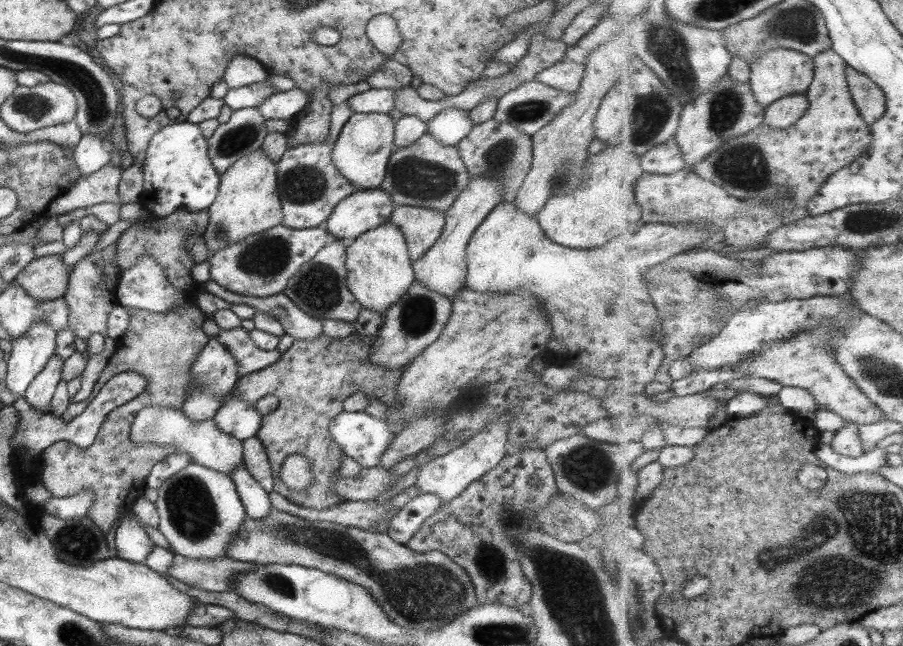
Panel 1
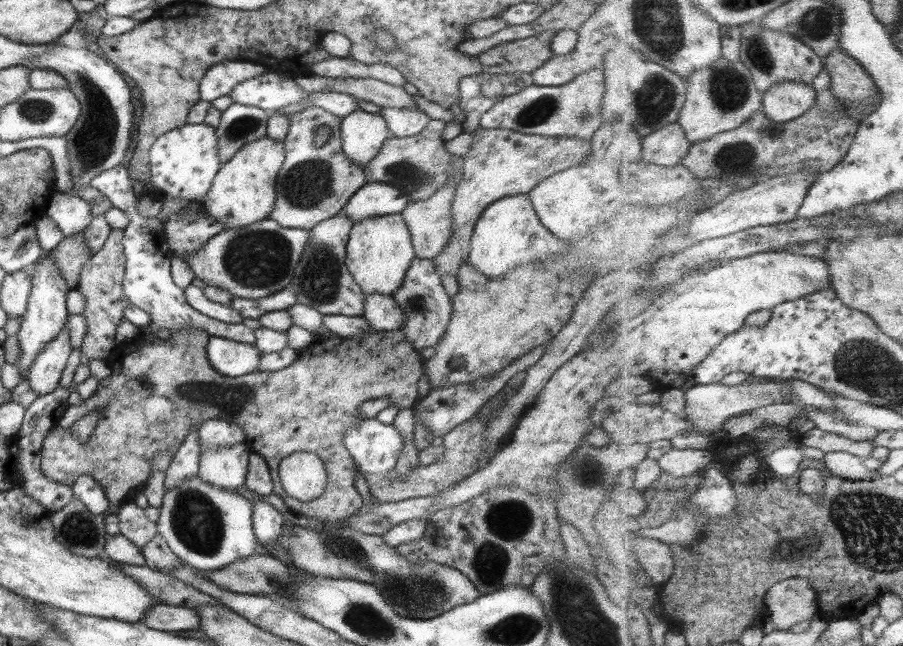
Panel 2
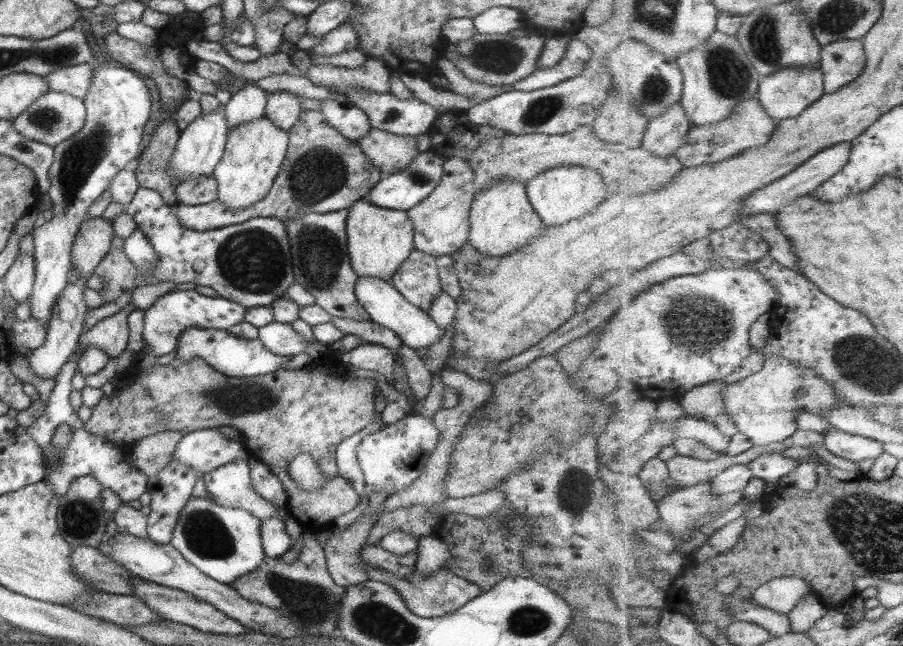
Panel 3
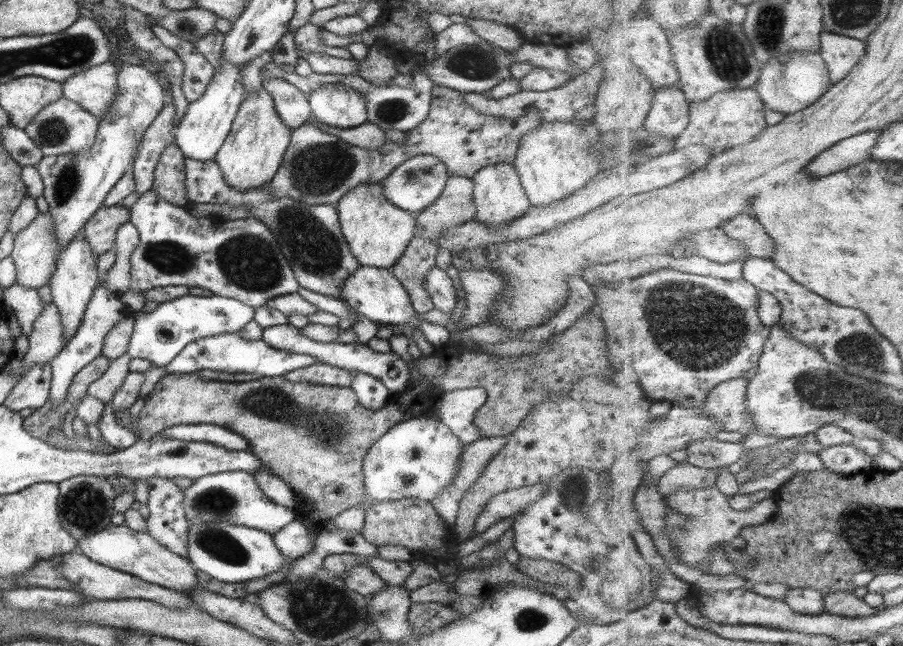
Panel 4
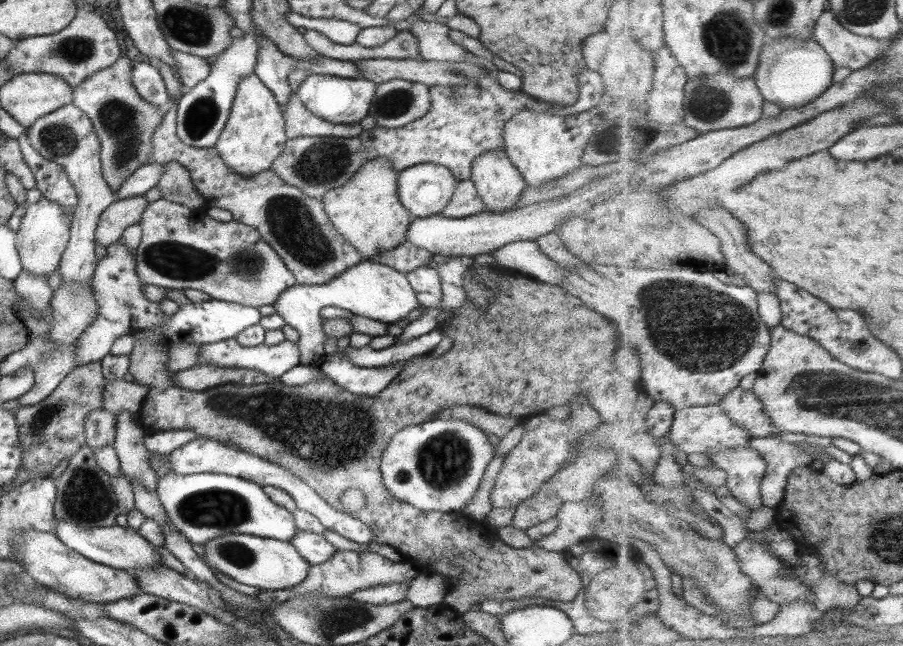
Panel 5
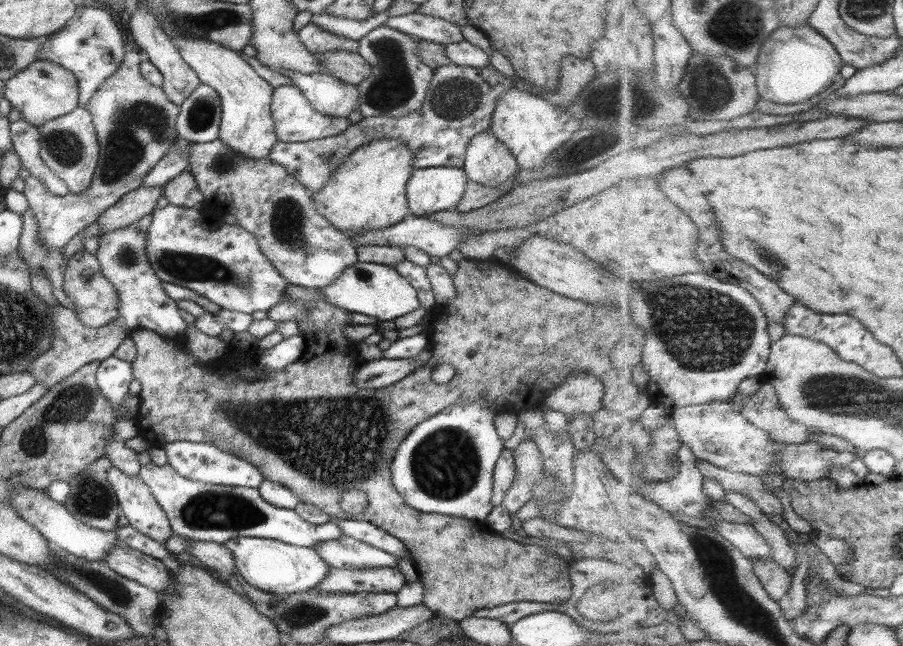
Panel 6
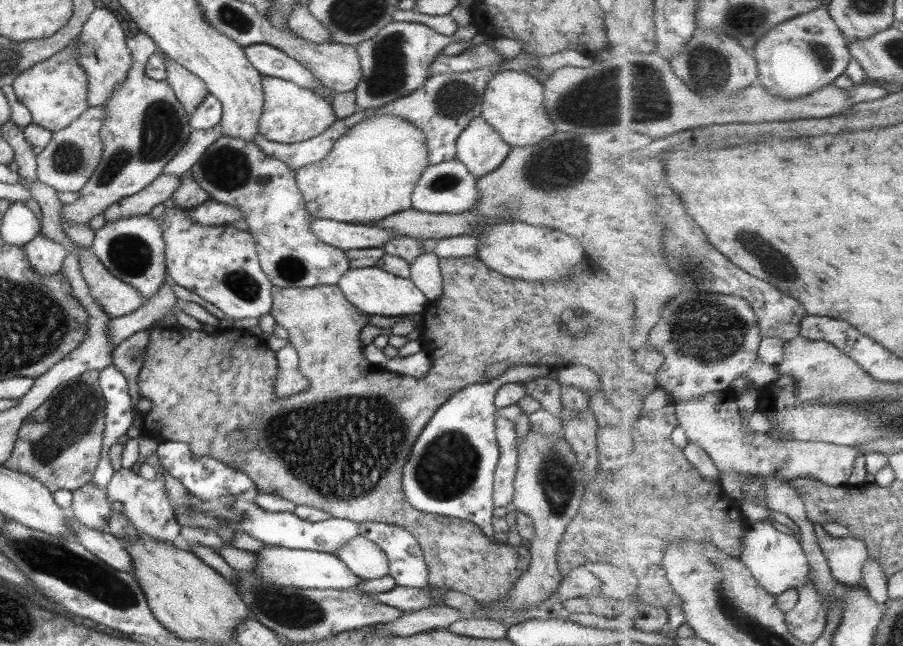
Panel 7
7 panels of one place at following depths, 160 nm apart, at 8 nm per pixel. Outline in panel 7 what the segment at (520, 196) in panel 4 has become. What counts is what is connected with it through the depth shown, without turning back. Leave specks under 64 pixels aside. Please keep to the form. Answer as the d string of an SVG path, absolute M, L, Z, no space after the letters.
M481 116L471 117L455 141L456 159L479 178L497 168L511 147Z

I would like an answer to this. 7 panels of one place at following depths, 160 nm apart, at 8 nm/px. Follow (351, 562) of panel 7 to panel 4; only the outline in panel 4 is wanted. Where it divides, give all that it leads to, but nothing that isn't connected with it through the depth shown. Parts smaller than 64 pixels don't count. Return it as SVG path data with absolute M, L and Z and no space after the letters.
M293 520L273 534L272 537L275 546L283 554L283 557L294 561L313 550L314 540L312 541L310 533L301 521Z

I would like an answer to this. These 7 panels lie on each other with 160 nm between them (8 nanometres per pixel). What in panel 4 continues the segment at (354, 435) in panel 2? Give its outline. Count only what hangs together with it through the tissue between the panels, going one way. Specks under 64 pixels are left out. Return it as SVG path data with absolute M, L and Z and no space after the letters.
M420 416L392 426L366 452L362 464L366 498L353 508L338 512L325 520L335 528L349 532L362 532L364 506L371 501L418 498L425 502L444 492L454 480L464 444L441 421Z

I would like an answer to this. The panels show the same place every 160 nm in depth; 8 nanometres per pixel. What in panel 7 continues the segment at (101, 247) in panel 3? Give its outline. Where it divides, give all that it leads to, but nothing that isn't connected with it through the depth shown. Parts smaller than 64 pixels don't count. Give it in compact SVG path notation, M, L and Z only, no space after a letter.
M161 173L143 190L116 200L103 211L105 223L119 217L146 215L154 206L170 198L180 185L181 176Z

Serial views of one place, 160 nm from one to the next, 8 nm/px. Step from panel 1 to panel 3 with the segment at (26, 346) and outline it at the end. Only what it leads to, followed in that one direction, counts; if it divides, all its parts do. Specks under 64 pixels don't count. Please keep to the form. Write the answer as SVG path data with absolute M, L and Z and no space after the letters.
M96 65L89 84L86 97L82 100L86 117L81 130L53 147L53 160L47 169L49 188L46 190L47 196L51 199L52 217L35 226L30 232L36 273L33 276L33 289L29 295L29 319L41 322L44 327L49 324L51 306L55 298L59 296L59 292L63 292L67 284L67 273L71 267L71 245L80 227L79 223L82 222L95 199L106 190L113 177L139 156L141 134L143 134L143 126L147 124L149 108L151 108L149 88L142 78L131 72L131 69Z

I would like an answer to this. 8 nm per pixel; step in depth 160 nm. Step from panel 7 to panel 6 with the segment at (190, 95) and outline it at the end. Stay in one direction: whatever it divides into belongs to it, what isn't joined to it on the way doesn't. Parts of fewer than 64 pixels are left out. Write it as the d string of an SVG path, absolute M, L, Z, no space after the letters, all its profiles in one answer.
M144 2L138 4L136 13L131 15L129 28L134 41L139 46L140 51L145 52L145 57L151 61L151 64L157 68L162 77L162 85L164 95L173 103L179 106L183 101L199 86L200 81L195 75L195 71L191 70L179 56L174 44L165 36L165 33L158 26L155 15L146 10Z

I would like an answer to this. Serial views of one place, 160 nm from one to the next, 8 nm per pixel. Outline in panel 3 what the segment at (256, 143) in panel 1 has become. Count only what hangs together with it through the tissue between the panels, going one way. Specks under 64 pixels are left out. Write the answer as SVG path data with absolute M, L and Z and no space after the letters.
M245 82L223 105L228 132L241 123L255 120L264 114L266 94L253 82Z

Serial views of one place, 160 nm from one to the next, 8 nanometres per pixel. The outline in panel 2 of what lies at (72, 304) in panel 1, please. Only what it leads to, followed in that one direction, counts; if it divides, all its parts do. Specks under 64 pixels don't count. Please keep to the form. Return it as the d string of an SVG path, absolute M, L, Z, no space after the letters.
M111 229L101 248L92 254L79 274L76 290L85 298L85 309L81 316L85 320L86 329L78 355L83 354L89 360L109 360L117 347L114 343L115 328L123 318L123 310L130 306L121 290L125 270L125 256L120 242L122 237L122 230Z

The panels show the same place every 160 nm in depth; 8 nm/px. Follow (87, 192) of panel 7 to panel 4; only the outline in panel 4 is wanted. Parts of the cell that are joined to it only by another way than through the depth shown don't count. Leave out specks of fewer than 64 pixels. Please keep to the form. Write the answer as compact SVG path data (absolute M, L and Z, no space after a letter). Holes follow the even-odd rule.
M105 61L77 72L62 84L62 96L100 118L108 113L118 94L117 71L113 63ZM48 211L38 212L35 218L14 234L13 248L10 257L16 268L15 284L25 286L25 288L35 288L48 284L51 274L56 269L56 250L58 242L54 233L54 222Z

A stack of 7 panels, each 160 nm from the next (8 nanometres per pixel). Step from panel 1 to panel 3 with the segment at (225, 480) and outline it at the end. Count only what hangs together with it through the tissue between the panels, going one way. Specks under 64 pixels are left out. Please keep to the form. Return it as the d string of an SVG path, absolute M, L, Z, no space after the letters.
M203 497L188 498L168 544L199 572L225 585L255 570L266 559L260 539L259 520L253 518L245 508L217 506Z

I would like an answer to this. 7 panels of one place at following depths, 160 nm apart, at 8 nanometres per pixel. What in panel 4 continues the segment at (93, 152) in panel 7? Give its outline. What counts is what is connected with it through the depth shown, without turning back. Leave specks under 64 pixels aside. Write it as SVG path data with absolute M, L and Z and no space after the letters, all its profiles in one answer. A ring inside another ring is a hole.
M62 96L59 100L44 106L33 116L24 131L33 144L39 147L42 156L59 156L86 150L95 142L97 127L98 120L94 116ZM79 236L68 240L66 247L58 252L56 256L56 269L51 274L48 282L51 289L51 304L59 312L59 321L61 321L64 332L63 346L67 346L67 340L73 338L75 329L79 326L83 312L87 307L87 302L91 298L94 289L98 286L98 272L96 269L96 258L91 252L87 241Z

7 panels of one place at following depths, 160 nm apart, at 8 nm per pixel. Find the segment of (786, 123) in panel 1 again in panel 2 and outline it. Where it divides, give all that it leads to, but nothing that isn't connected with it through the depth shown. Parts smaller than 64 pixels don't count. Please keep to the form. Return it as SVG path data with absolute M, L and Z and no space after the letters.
M781 82L764 92L763 112L771 120L789 122L809 112L818 103L818 92L801 82Z

